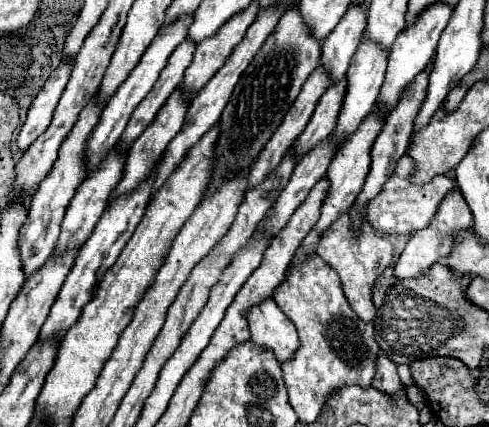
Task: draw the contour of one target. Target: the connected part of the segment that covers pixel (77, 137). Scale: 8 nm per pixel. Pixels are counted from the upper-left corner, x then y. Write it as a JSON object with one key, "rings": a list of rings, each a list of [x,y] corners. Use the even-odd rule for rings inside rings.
{"rings":[[[93,98],[79,114],[79,120],[75,122],[73,130],[65,136],[61,148],[59,148],[59,158],[53,164],[51,172],[43,178],[41,186],[37,188],[37,192],[31,198],[31,206],[29,206],[29,216],[27,222],[21,228],[19,234],[19,252],[21,252],[21,260],[23,260],[23,270],[25,276],[33,274],[35,270],[39,270],[45,260],[53,254],[53,248],[59,240],[59,230],[61,230],[61,222],[65,216],[65,210],[71,202],[71,198],[75,196],[79,184],[85,180],[87,176],[87,168],[85,168],[85,148],[87,148],[87,140],[89,134],[93,132],[93,128],[97,126],[99,118],[103,112],[103,104],[97,102],[97,98]]]}

